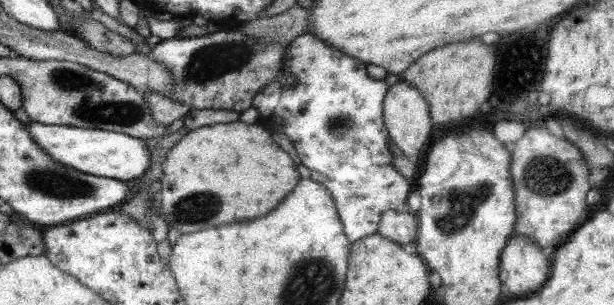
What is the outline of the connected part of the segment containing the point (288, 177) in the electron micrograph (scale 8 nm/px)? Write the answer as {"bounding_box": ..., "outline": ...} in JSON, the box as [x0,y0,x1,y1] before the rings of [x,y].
{"bounding_box":[158,122,301,234],"outline":[[[234,122],[189,130],[163,162],[158,203],[181,234],[236,220],[252,220],[275,210],[301,179],[298,165],[260,123]]]}

